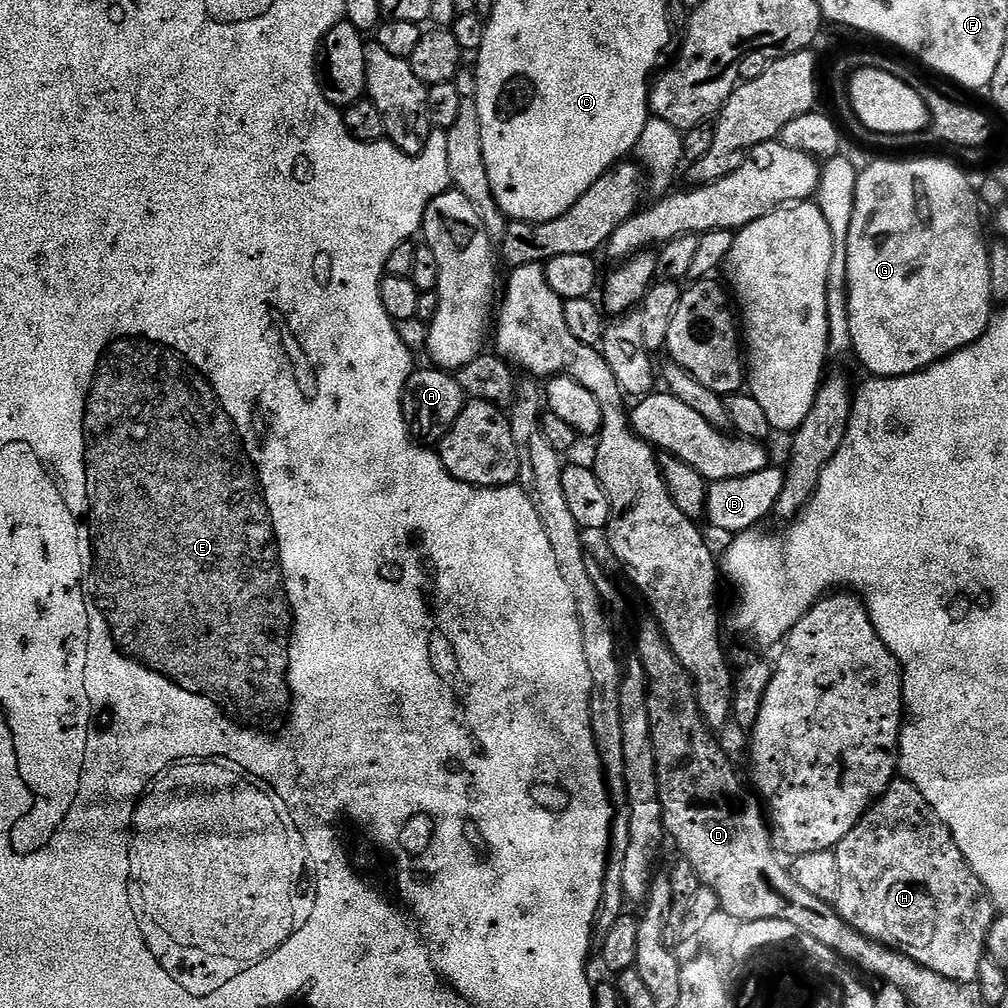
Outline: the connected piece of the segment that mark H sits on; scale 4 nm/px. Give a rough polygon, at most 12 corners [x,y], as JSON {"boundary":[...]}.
{"boundary":[[909,780],[836,844],[837,914],[963,984],[992,898]]}

